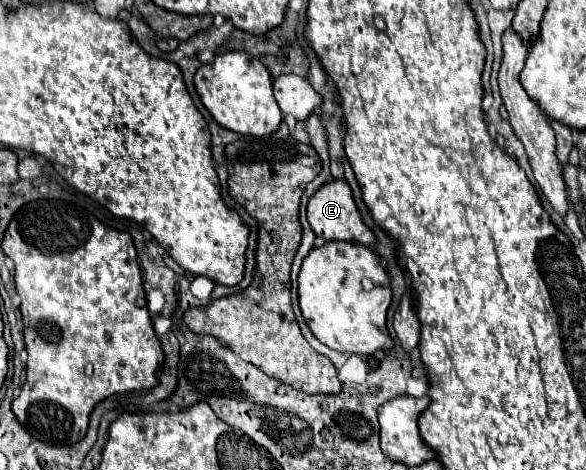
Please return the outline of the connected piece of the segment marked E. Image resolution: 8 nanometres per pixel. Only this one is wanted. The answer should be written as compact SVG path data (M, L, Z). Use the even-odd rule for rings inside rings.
M334 179L330 183L324 183L308 201L308 223L316 237L322 237L324 241L352 241L360 245L372 245L376 243L376 237L372 229L362 221L360 211L352 199L352 189L344 179Z

